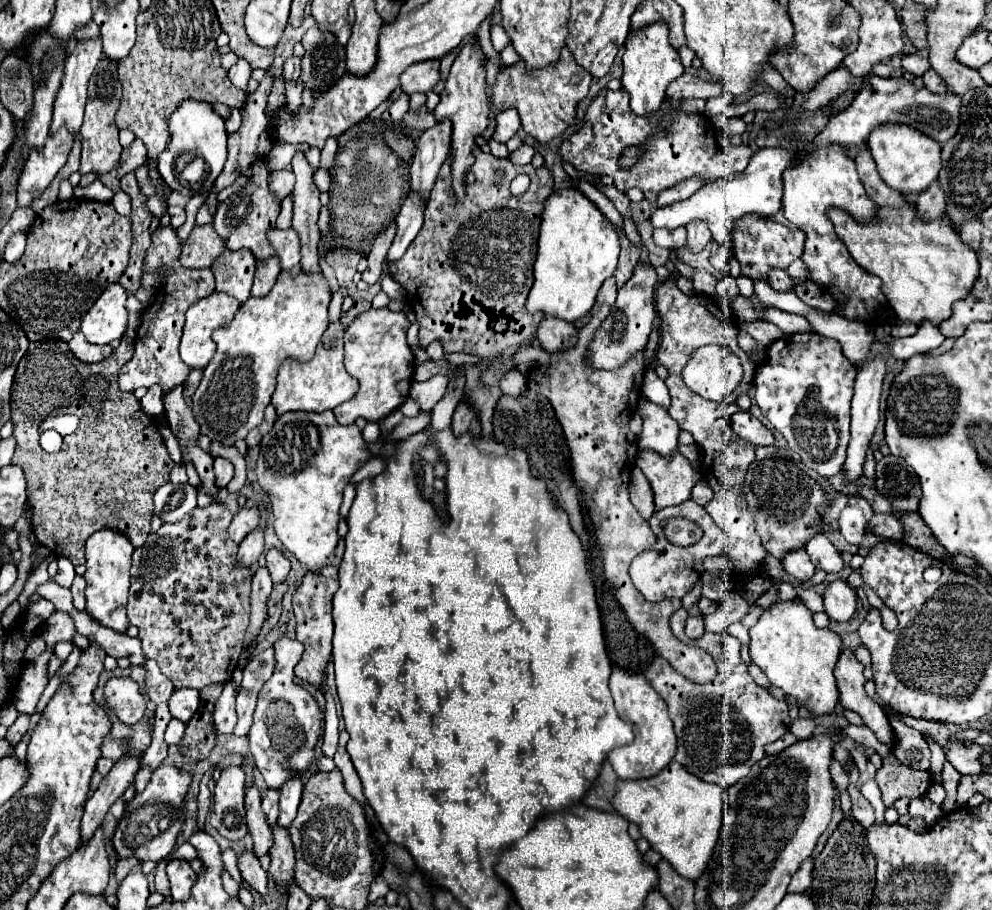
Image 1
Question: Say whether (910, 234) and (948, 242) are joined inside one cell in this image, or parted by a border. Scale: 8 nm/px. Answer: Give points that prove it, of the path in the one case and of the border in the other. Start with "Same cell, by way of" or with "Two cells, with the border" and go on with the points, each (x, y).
Same cell, by way of (929, 231)

